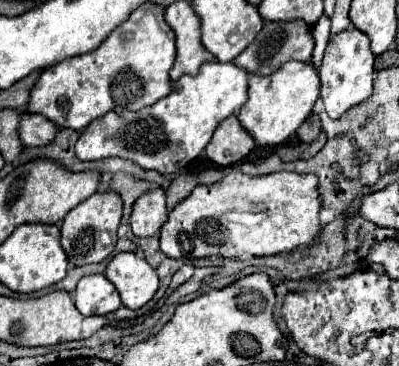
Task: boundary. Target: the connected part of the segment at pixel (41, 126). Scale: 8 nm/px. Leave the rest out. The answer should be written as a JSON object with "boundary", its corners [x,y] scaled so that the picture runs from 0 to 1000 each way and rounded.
{"boundary":[[[55,306],[45,344],[45,372],[60,399],[110,399],[140,372],[140,344],[105,311]]]}

